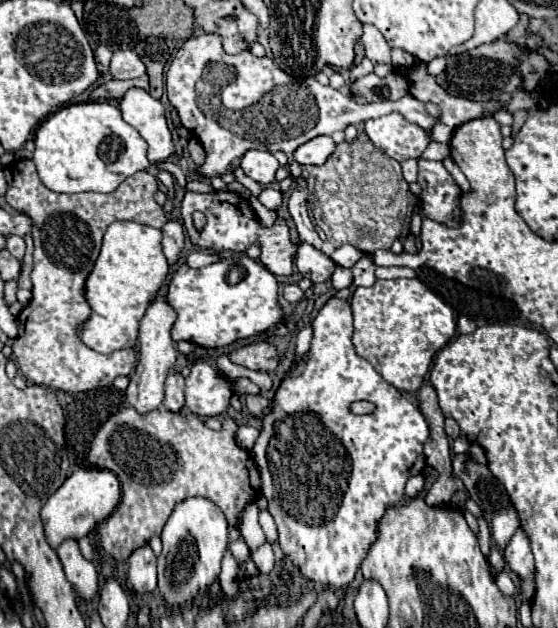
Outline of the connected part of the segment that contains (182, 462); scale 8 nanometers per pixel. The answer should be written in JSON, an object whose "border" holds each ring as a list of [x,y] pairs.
{"border":[[[124,407],[116,415],[112,415],[96,433],[88,453],[88,461],[94,467],[114,471],[122,483],[122,501],[120,501],[122,505],[118,503],[114,513],[108,517],[108,523],[104,521],[98,525],[102,549],[108,555],[112,555],[116,561],[128,559],[128,555],[134,549],[146,545],[150,537],[162,533],[162,527],[172,515],[176,503],[188,497],[206,497],[214,501],[228,519],[230,541],[240,539],[240,527],[238,527],[240,513],[248,503],[252,503],[260,495],[260,479],[258,479],[258,467],[254,467],[254,459],[246,449],[238,447],[236,443],[236,431],[238,425],[234,419],[226,417],[226,427],[222,427],[220,431],[212,431],[188,409],[182,409],[178,413],[156,409],[152,413],[140,415],[134,409]]]}

